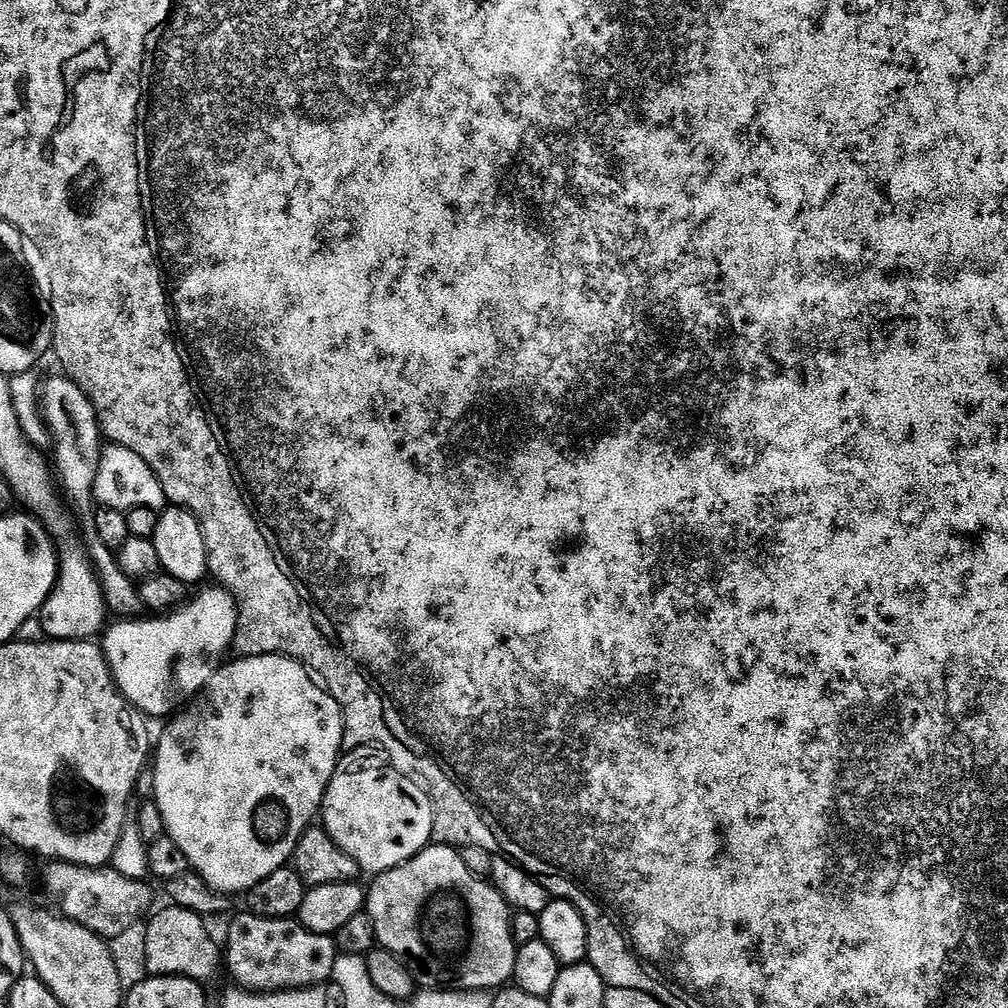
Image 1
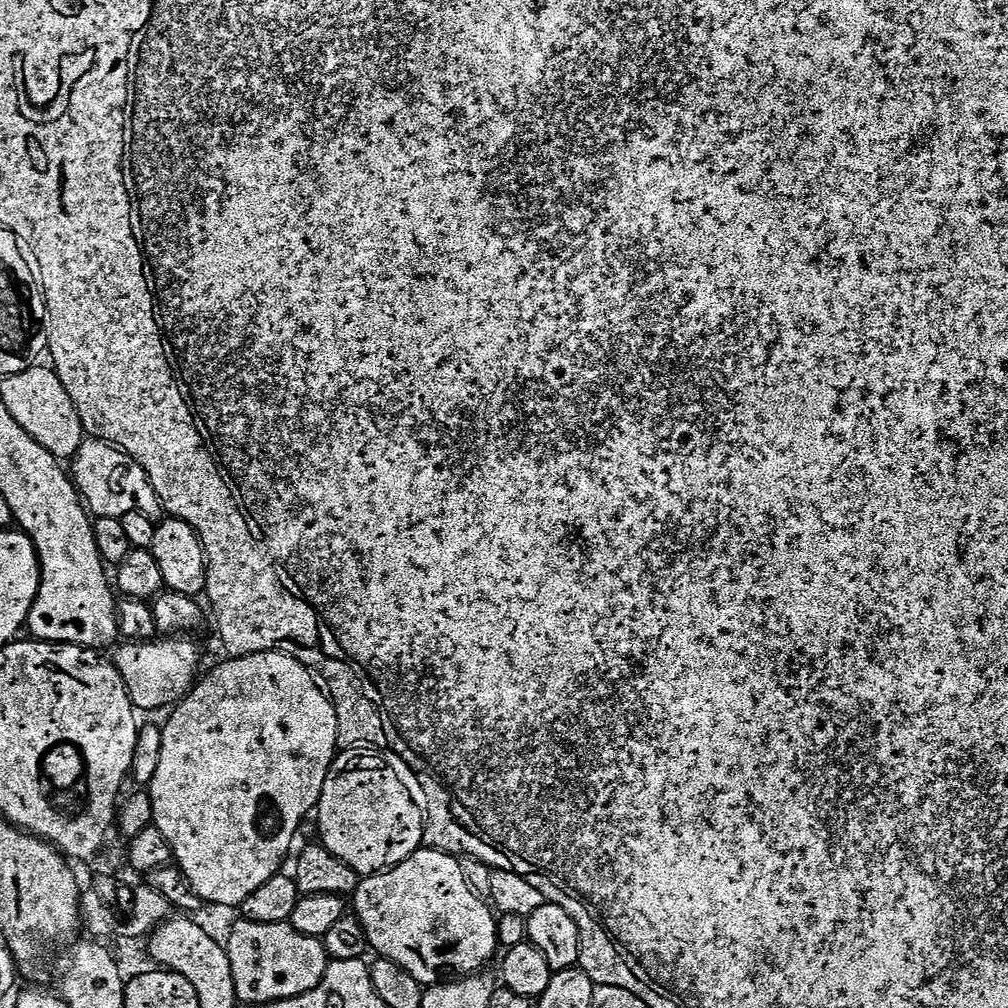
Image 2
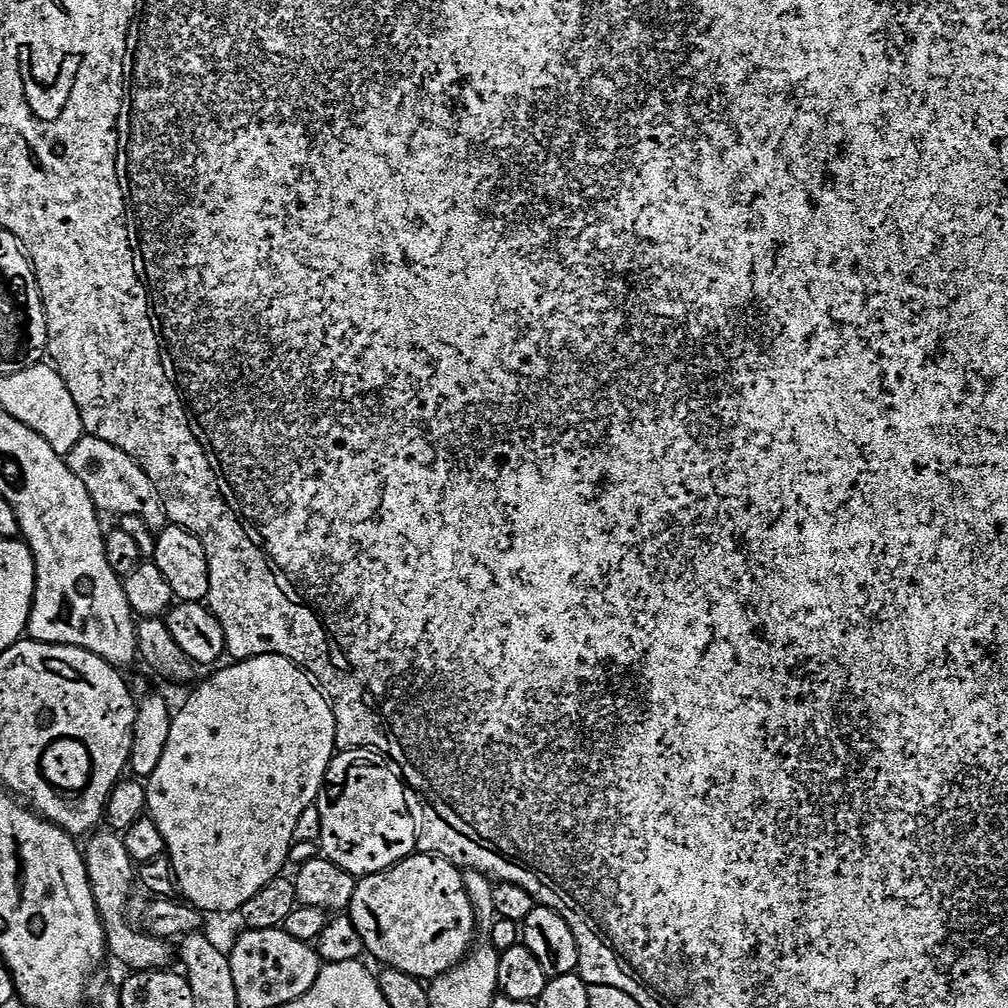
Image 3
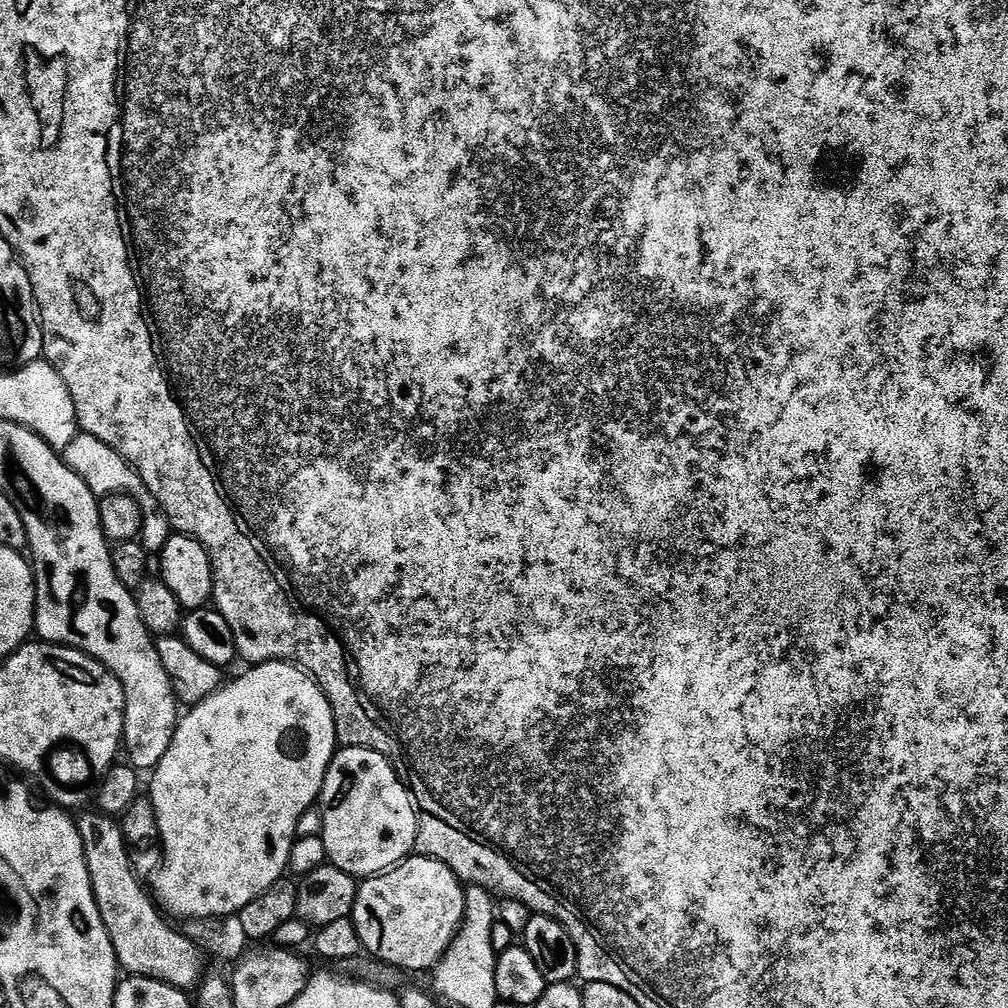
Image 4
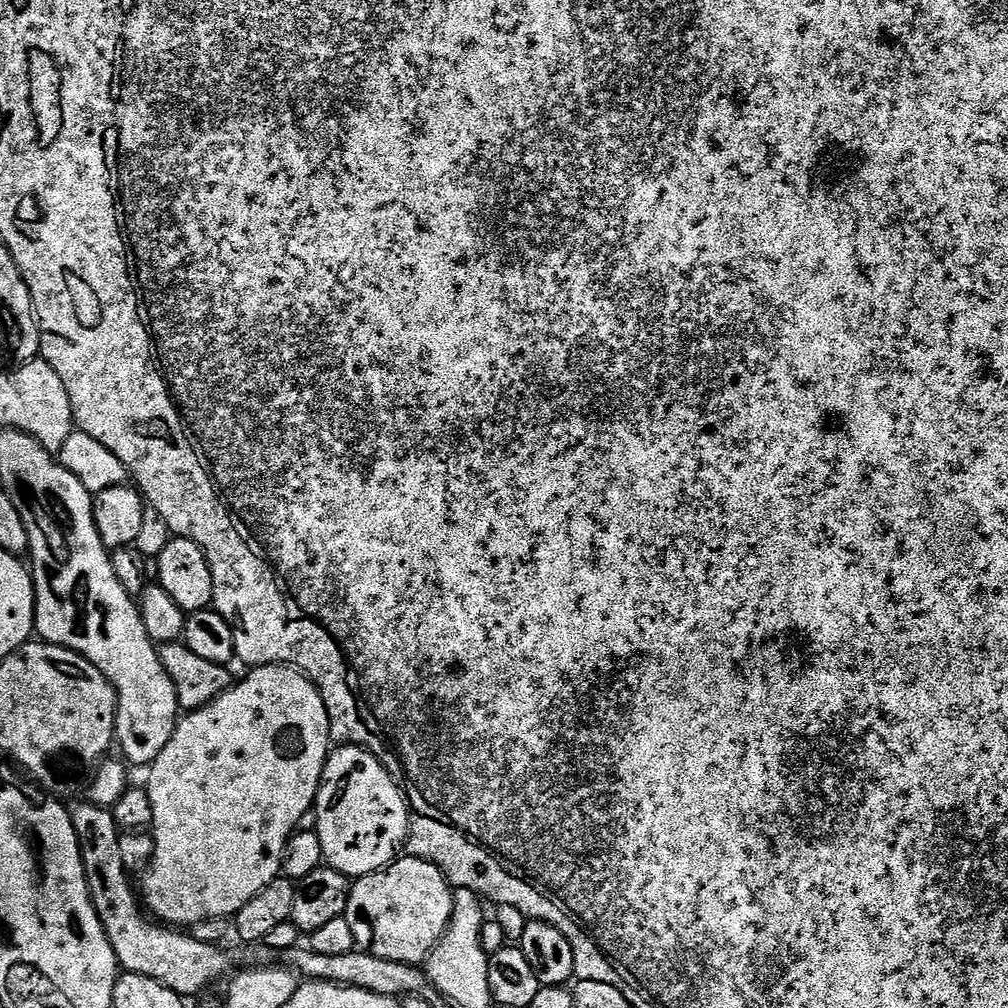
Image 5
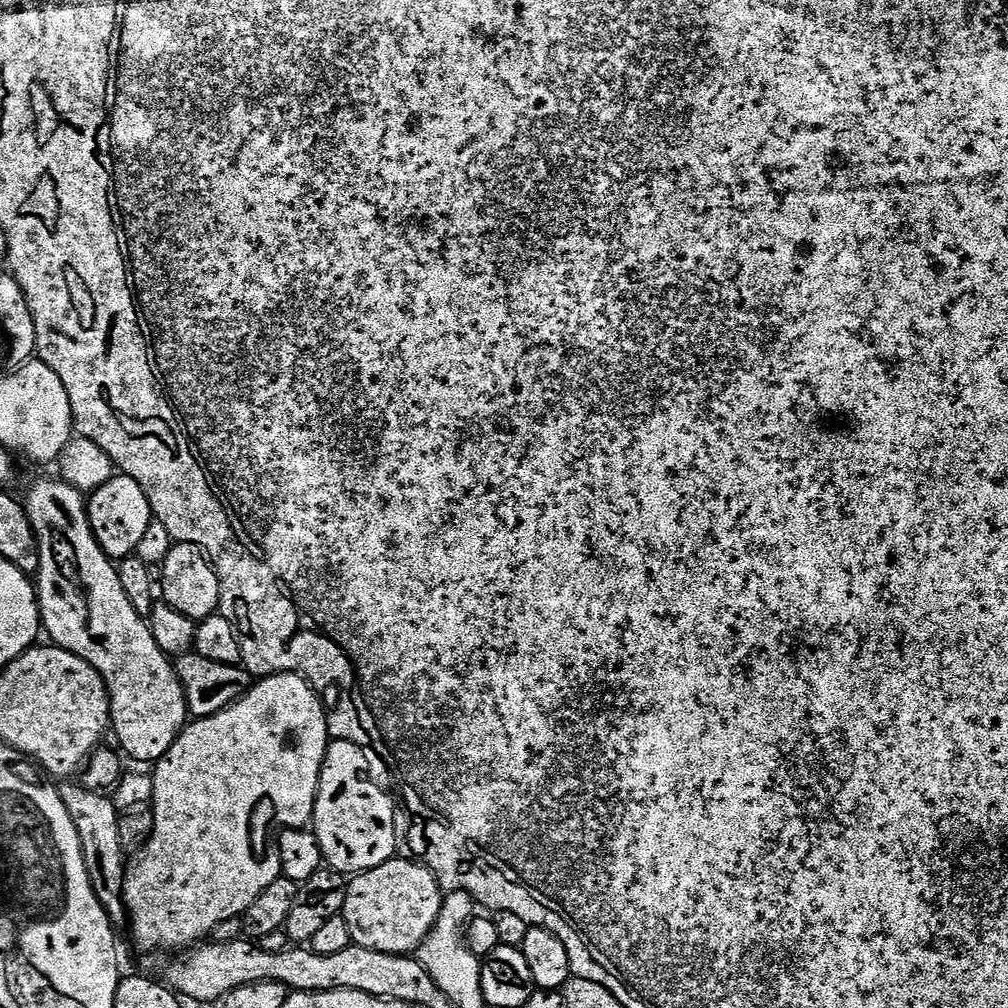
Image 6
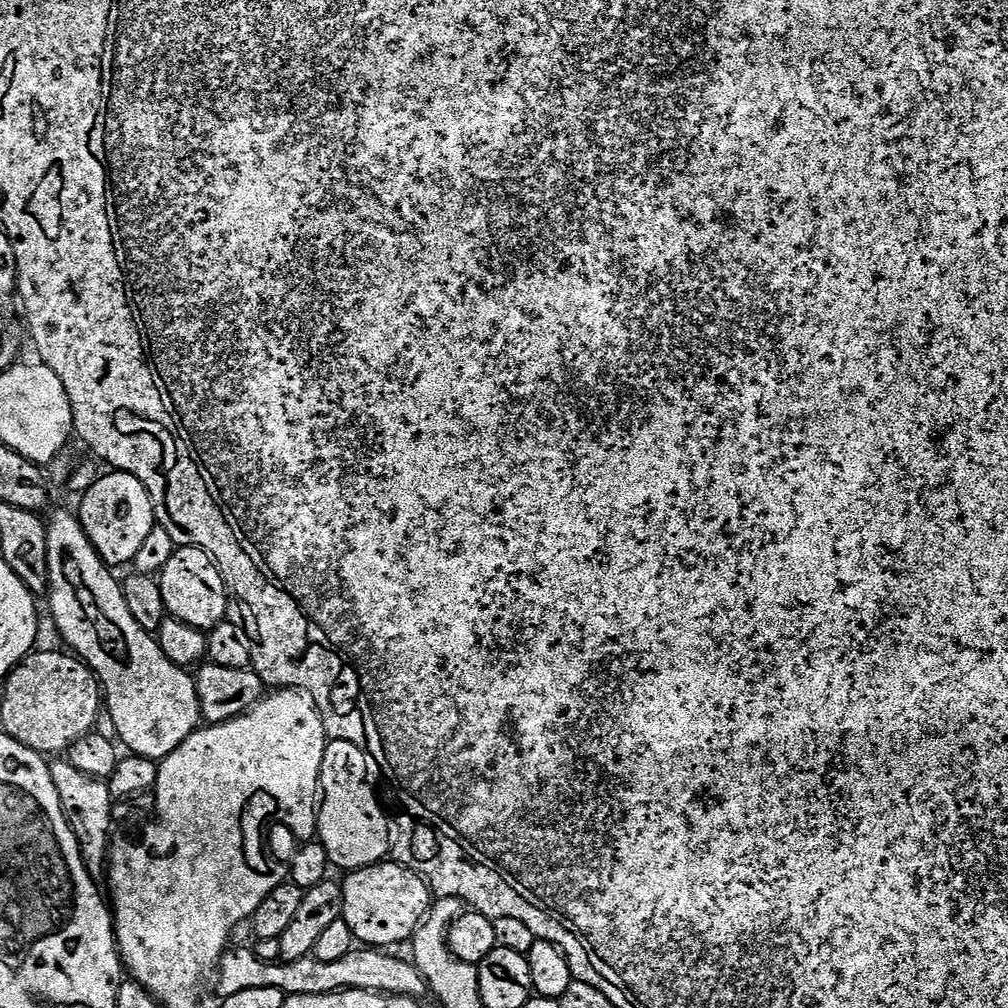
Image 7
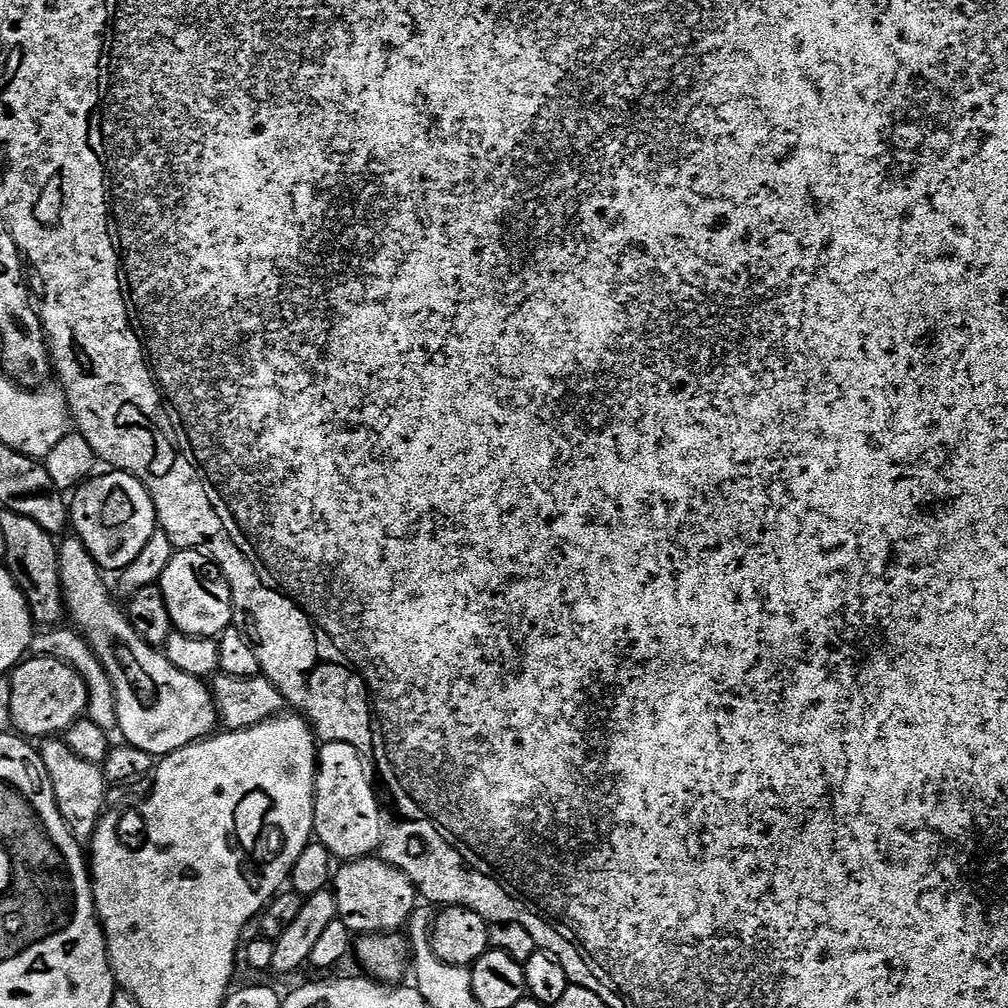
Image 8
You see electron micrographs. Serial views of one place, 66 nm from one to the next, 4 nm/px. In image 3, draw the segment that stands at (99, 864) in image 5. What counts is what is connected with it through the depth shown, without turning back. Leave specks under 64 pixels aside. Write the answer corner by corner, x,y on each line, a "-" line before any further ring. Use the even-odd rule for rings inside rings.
97,830
87,837
86,843
82,848
84,865
88,871
88,881
92,884
100,921
104,923
104,942
111,959
113,956
118,963
125,964
132,972
158,972
167,969
171,965
168,963
172,956
174,960
173,945
139,927
136,929
128,921
128,895
132,892
132,880
134,884
138,872
130,854
126,854
123,835
111,830

